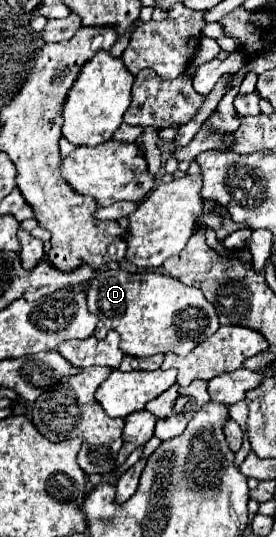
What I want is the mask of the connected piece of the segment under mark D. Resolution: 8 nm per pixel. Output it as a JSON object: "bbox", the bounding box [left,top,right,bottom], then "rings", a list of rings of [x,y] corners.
{"bbox":[86,271,220,357],"rings":[[[106,271],[88,281],[86,297],[90,313],[100,319],[94,335],[102,339],[110,329],[118,331],[124,355],[132,357],[150,357],[156,353],[188,355],[220,327],[216,311],[204,299],[204,293],[164,273]]]}

